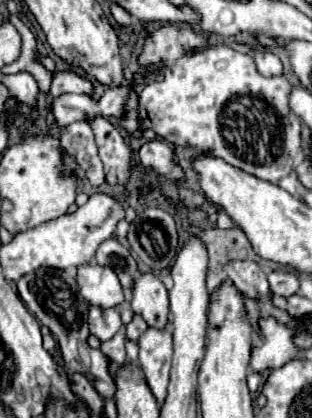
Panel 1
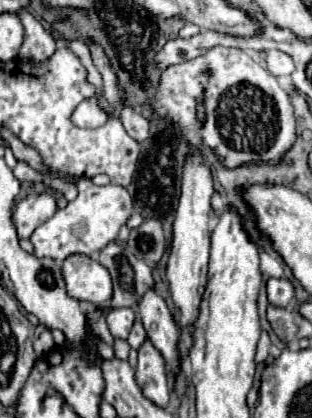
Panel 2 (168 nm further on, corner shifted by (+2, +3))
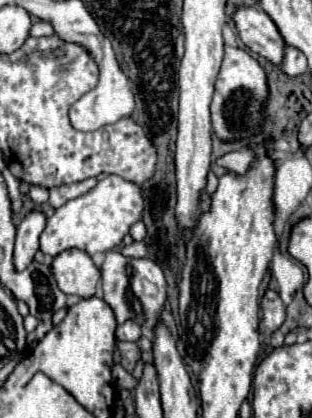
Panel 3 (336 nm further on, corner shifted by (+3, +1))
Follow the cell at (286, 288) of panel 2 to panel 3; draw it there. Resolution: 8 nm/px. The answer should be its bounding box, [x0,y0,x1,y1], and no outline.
[261,290,287,336]

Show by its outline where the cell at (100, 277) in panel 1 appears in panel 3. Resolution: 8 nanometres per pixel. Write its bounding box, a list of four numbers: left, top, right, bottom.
[53,250,101,298]

